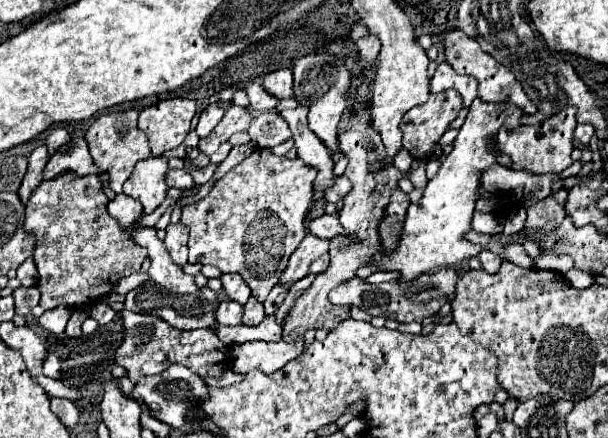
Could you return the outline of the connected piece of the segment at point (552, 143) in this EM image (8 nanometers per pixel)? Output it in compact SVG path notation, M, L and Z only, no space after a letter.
M561 110L559 114L551 116L549 120L535 124L535 126L517 126L515 130L499 130L497 134L497 148L511 158L511 166L515 170L531 172L531 174L559 174L573 164L573 130L577 110Z

